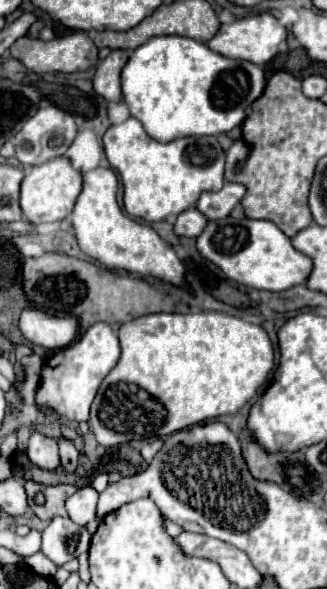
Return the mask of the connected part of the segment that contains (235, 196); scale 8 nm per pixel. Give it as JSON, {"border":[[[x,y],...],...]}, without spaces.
{"border":[[[224,183],[220,191],[204,191],[196,203],[196,209],[206,219],[224,219],[230,215],[230,211],[242,201],[246,189],[240,183]]]}

